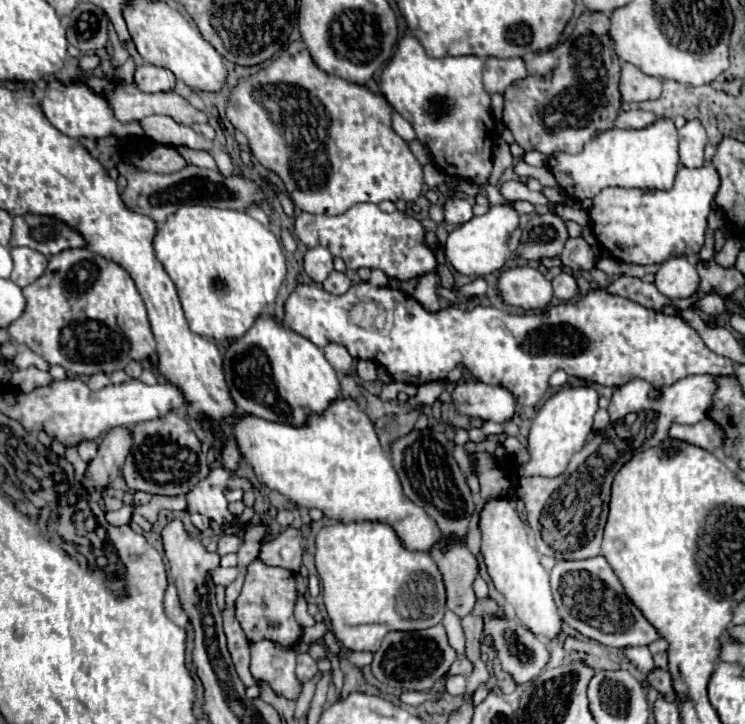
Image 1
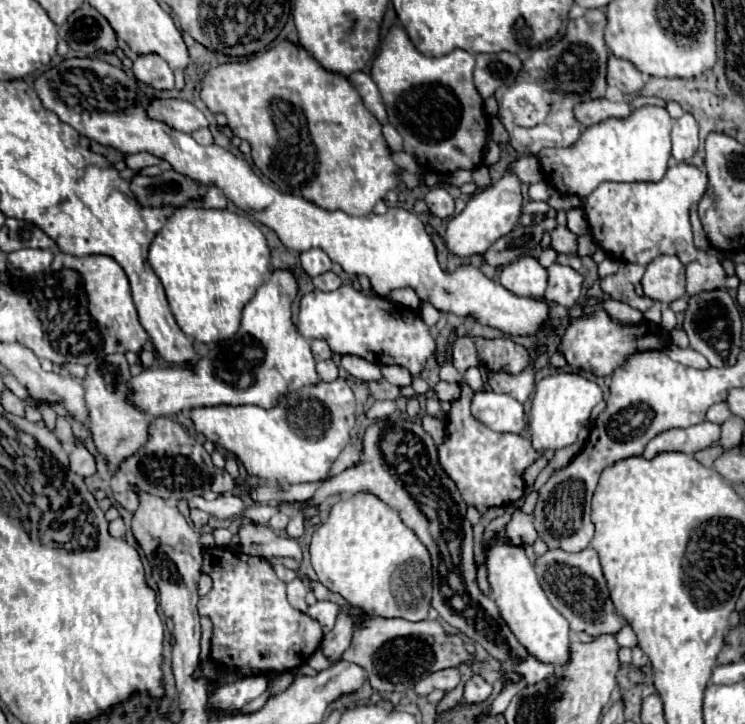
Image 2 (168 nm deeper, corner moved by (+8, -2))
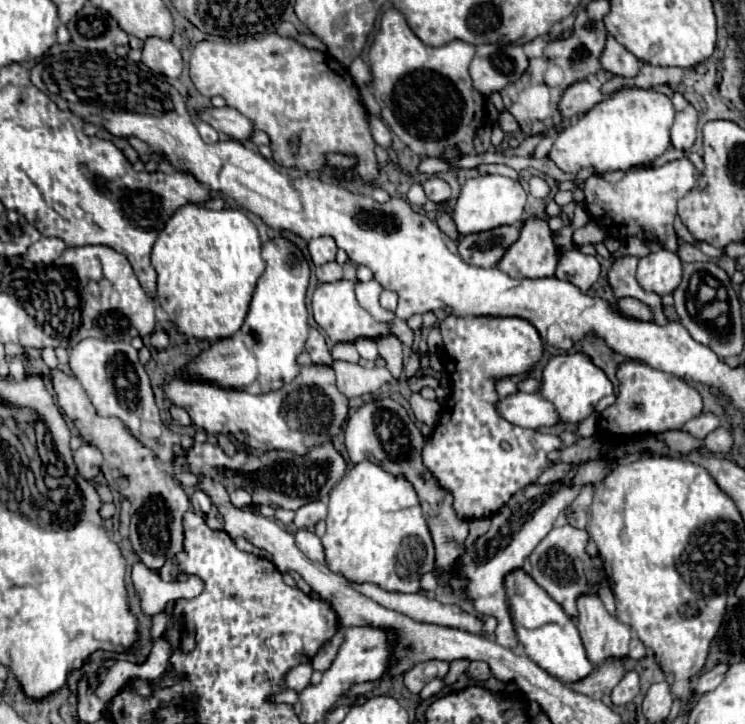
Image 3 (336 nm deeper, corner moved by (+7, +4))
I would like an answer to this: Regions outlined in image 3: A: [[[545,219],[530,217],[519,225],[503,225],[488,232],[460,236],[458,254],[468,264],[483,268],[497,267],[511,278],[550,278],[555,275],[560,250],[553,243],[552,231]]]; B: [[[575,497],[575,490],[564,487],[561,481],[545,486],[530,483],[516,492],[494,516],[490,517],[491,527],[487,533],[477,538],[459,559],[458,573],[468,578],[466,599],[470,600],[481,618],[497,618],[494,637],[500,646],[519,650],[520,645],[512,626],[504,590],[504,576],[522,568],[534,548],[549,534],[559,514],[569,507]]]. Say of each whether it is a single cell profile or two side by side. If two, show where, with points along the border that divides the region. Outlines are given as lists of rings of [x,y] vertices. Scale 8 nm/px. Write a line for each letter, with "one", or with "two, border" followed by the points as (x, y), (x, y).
A: two, border (520, 226), (516, 241), (500, 258), (496, 266)
B: one

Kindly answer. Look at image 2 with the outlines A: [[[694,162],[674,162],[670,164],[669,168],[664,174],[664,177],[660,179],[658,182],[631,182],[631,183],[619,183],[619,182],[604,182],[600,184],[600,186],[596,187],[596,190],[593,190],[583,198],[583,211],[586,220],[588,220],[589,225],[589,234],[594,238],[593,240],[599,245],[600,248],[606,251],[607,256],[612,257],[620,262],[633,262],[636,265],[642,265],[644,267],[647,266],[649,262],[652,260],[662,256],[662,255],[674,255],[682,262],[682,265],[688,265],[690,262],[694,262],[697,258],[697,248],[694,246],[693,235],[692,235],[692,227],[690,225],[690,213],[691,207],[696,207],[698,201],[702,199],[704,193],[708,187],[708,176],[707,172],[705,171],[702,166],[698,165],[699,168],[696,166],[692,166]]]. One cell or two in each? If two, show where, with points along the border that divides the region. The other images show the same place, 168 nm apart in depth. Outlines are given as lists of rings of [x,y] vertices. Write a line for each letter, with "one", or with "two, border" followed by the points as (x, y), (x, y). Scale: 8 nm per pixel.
A: one

